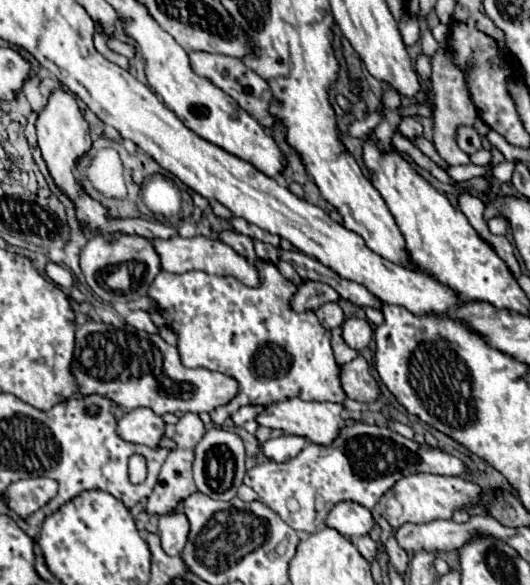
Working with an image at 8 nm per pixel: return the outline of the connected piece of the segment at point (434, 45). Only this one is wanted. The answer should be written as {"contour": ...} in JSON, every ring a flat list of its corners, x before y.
{"contour":[[426,31,421,34,420,44,423,50,423,53,429,57,432,57,436,50,438,50,438,42,434,39,431,31]]}

